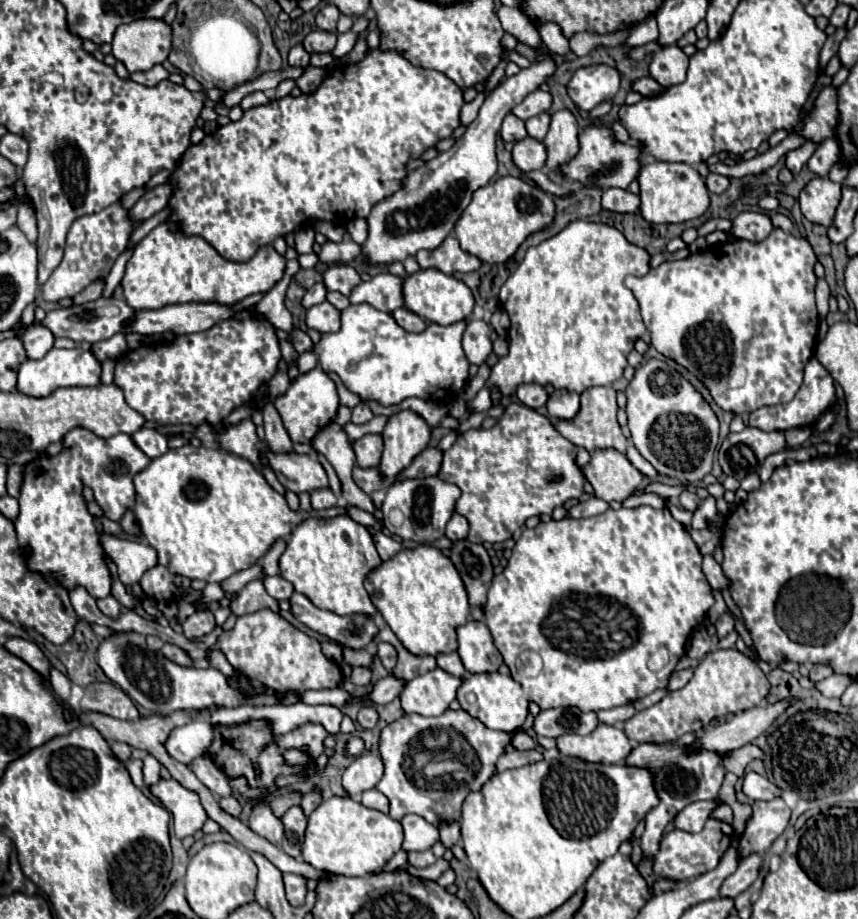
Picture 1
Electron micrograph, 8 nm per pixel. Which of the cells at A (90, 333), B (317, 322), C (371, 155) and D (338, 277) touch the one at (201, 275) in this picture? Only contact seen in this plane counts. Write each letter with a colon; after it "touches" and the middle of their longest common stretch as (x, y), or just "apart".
A: touches (129, 305)
B: apart
C: touches (213, 246)
D: apart

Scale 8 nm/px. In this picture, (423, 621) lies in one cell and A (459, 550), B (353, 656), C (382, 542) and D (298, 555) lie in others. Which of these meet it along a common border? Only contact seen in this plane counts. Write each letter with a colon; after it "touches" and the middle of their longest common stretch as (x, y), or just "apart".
A: touches (461, 580)
B: apart
C: touches (394, 554)
D: touches (367, 591)

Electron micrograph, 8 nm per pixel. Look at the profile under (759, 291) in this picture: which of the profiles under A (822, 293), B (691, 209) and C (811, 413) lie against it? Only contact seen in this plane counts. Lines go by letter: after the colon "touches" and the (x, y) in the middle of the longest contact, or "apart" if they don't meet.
A: touches (815, 300)
B: apart
C: touches (795, 393)

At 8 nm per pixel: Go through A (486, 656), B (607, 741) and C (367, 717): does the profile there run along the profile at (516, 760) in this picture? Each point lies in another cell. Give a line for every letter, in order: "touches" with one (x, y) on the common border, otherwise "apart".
A: apart
B: apart
C: apart

